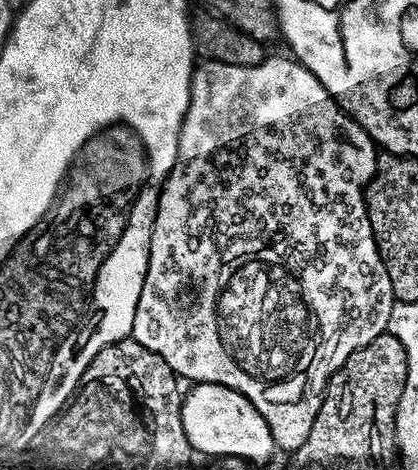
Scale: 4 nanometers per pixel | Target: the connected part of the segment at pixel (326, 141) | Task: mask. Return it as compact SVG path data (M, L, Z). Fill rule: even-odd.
M266 56L262 62L254 66L240 66L239 64L223 64L222 62L202 61L193 71L191 96L185 119L179 132L179 144L175 164L161 185L161 195L157 201L157 211L151 232L149 245L149 263L147 276L143 280L143 292L139 292L139 304L135 308L133 333L131 335L143 348L151 348L169 365L182 379L190 378L190 383L215 382L239 391L263 416L273 433L273 441L288 452L296 452L307 440L311 432L311 424L315 424L315 416L325 398L325 389L331 376L363 344L371 344L375 336L386 333L389 317L395 305L391 292L391 276L387 276L385 261L381 259L381 250L373 238L369 214L365 210L365 188L373 175L377 173L378 147L369 133L357 123L350 114L346 114L337 99L332 98L323 88L323 84L307 67L292 57L273 58ZM181 284L193 284L203 288L213 288L213 302L211 302L211 316L219 336L219 298L227 298L227 310L221 312L221 348L225 354L189 354L191 348L181 348L185 342L183 336L173 336L163 322L169 320L161 296L169 296L177 292Z

